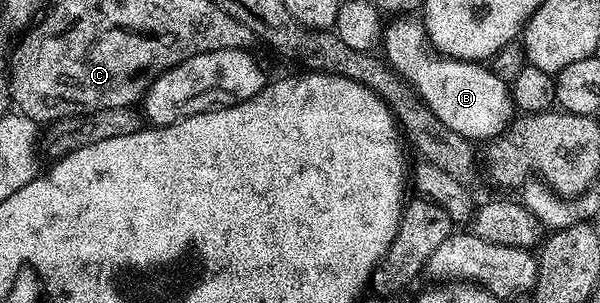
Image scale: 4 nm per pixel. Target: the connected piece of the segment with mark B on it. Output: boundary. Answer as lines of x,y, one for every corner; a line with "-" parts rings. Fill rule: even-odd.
398,18
394,25
384,32
385,59
391,68
418,93
418,97
426,103
448,126
448,130
456,130
465,140
471,142
489,142
502,135
515,119
514,99
510,97
510,85
505,84
492,69
482,62
469,60
452,60
432,54
426,30
421,23
410,18

